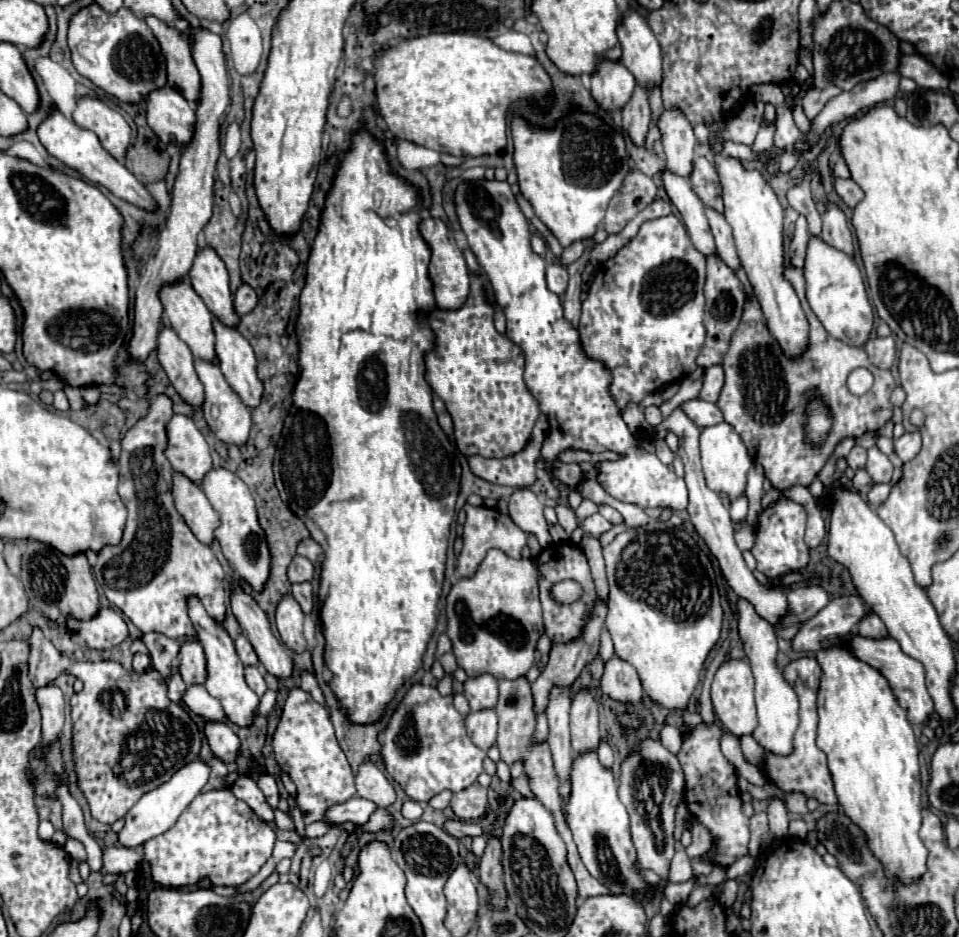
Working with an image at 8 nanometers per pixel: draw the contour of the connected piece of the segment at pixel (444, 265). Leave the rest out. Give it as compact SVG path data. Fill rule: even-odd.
M425 219L421 223L421 235L429 243L433 255L431 255L431 265L429 265L429 277L433 281L433 291L435 291L435 301L439 309L457 309L465 303L469 295L469 271L465 265L463 253L457 249L453 235L449 233L447 225L441 219Z

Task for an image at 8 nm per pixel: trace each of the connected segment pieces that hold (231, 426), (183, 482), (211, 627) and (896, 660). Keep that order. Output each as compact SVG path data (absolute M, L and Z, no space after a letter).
M195 361L195 369L199 375L199 381L205 387L205 403L203 403L203 413L205 421L215 433L219 441L225 445L245 445L249 439L251 431L251 411L241 403L241 399L235 395L235 391L225 383L225 377L221 375L221 369L217 363L207 363L207 361Z
M175 473L173 475L173 497L175 497L175 507L179 515L185 519L193 535L201 543L211 545L215 541L217 523L221 521L217 519L217 513L213 511L203 489L191 483L185 475Z
M189 599L189 617L191 617L193 625L197 627L197 639L205 647L205 655L207 655L207 681L205 681L205 689L209 691L209 695L213 695L215 699L221 701L225 717L231 723L235 723L239 727L253 725L253 719L255 719L257 707L259 707L259 697L255 695L253 689L249 689L249 685L243 679L243 663L237 657L233 639L227 635L227 631L217 621L213 621L207 615L207 611L201 605L199 599Z
M847 635L845 641L851 647L855 657L869 663L871 667L875 667L877 671L881 671L889 679L899 703L907 709L909 723L911 725L923 725L925 719L933 713L933 701L931 701L927 687L925 687L925 667L923 667L923 663L905 655L901 651L899 643L893 637L885 637L885 639L875 641L875 639L867 639L867 637L861 637L861 635Z

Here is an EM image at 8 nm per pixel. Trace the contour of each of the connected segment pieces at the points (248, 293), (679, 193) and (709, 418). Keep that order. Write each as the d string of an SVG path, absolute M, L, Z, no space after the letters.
M243 283L243 285L237 289L233 303L235 303L235 309L237 309L239 315L247 315L247 313L253 311L253 307L257 305L257 293L253 291L253 287L249 287L249 285Z
M663 171L663 183L665 191L671 199L671 203L679 209L683 223L691 235L691 243L697 251L701 251L705 257L717 255L715 241L709 229L709 221L705 217L705 207L701 199L695 195L695 191L689 187L689 181L683 177L673 175L671 171Z
M691 399L683 405L683 411L689 415L689 419L697 427L711 427L723 421L723 415L715 403L703 401L703 399Z

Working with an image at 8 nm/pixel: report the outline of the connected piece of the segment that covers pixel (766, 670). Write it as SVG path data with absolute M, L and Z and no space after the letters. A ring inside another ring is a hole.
M737 599L737 611L739 611L739 637L743 641L745 659L753 669L755 677L755 703L757 703L757 719L759 725L753 733L755 741L775 753L775 755L789 755L793 751L793 735L799 725L799 703L793 687L785 681L783 671L777 667L777 637L773 627L761 619L755 611L755 607L747 599Z

